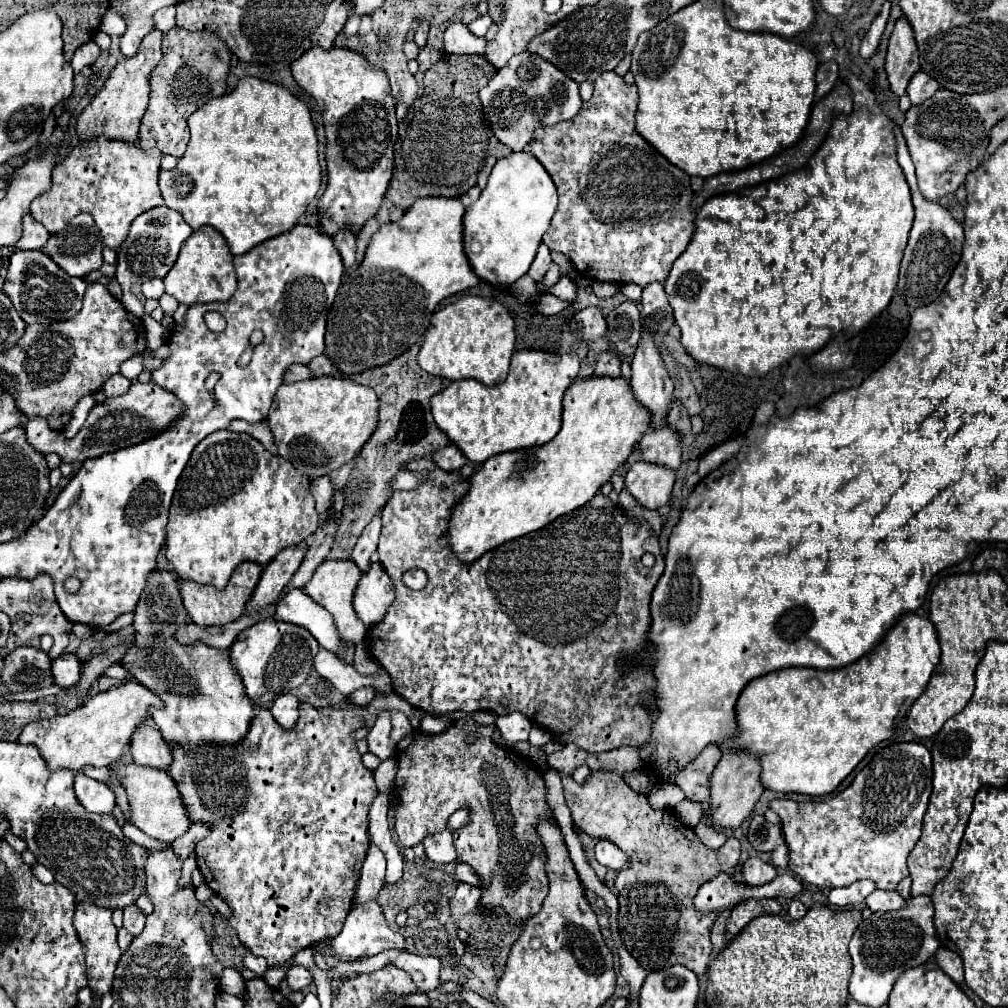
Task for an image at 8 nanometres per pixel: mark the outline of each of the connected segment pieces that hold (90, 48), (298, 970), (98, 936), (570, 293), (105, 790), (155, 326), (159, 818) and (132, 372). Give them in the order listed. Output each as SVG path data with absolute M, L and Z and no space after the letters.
M93 41L81 45L81 47L75 51L73 61L71 61L71 67L73 67L75 75L79 75L85 67L93 65L93 61L95 61L97 57L99 57L99 47L97 47Z
M291 967L287 971L287 987L297 993L311 983L311 973L305 967Z
M77 903L75 909L75 929L79 933L79 941L85 949L85 963L87 963L87 977L89 977L89 989L93 991L93 997L103 997L111 991L113 971L121 957L121 949L117 945L117 929L111 923L111 909L97 907L93 903Z
M561 277L559 283L551 289L551 293L563 301L573 301L577 297L577 285L573 283L571 277Z
M77 773L75 777L75 795L87 811L93 813L111 813L115 809L115 793L107 783Z
M143 315L143 325L145 325L145 333L147 333L147 349L149 351L155 351L157 347L161 347L167 341L169 331L161 323L151 319L149 315Z
M135 763L119 765L119 767L115 767L115 773L121 777L123 787L127 791L129 805L131 805L131 821L143 833L147 833L149 837L155 837L159 841L171 843L191 827L187 807L183 805L183 799L179 797L179 789L175 787L175 781L171 779L169 773L151 769L151 767L139 767Z
M143 355L127 359L127 361L123 363L123 367L121 367L121 373L127 375L129 379L137 379L137 375L139 375L141 371L143 371Z

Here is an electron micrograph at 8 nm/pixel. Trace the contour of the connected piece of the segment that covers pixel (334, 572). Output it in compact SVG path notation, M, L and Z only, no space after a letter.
M343 559L343 561L323 561L317 567L317 571L313 573L311 581L303 587L303 591L311 599L315 599L315 603L323 605L331 613L331 617L335 621L335 629L337 629L343 645L347 645L347 647L357 645L367 635L365 625L357 619L357 615L353 611L353 593L355 593L355 587L359 583L359 577L361 577L359 567L353 561L349 561L349 559Z

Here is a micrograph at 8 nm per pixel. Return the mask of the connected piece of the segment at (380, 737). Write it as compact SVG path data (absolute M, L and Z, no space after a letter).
M379 711L377 721L373 729L367 735L369 751L375 753L379 759L389 759L393 755L391 751L391 711Z

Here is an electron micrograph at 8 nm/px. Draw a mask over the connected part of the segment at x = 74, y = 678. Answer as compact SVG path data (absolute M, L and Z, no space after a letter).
M63 653L57 659L53 659L51 667L53 667L55 685L73 687L79 681L79 677L81 677L83 663L79 661L79 657L75 653Z

